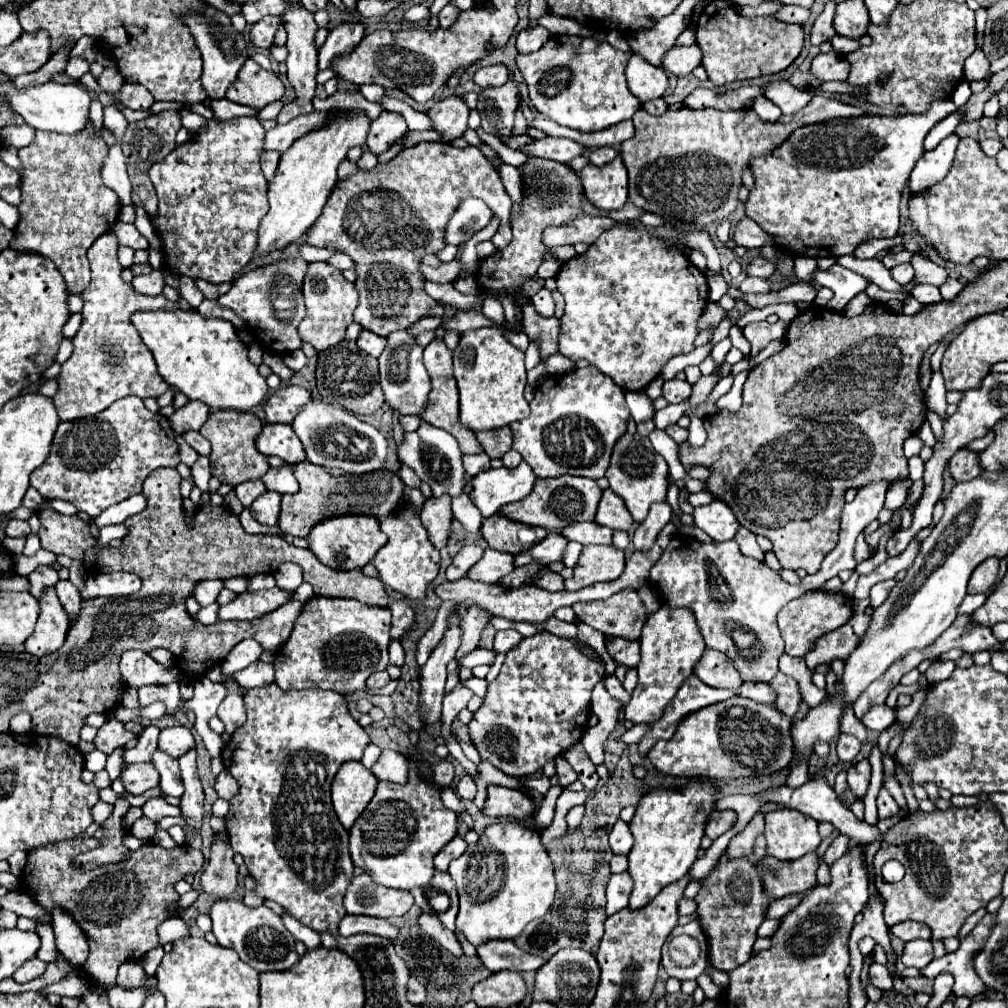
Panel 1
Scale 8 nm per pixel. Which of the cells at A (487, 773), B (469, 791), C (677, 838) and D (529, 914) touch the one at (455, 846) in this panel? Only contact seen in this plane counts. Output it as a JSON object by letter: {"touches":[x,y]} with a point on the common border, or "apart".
{"A":"apart","B":"apart","C":"apart","D":{"touches":[457,857]}}

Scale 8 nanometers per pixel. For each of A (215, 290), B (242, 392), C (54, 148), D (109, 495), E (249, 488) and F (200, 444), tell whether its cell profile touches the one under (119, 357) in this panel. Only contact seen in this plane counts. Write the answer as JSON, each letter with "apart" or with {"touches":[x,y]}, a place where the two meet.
{"A":"apart","B":{"touches":[145,343]},"C":{"touches":[88,259]},"D":{"touches":[105,408]},"E":"apart","F":"apart"}

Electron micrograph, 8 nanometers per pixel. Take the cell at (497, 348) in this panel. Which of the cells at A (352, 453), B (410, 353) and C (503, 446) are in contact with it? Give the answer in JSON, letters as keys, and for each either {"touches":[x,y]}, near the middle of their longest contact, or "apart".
{"A":"apart","B":"apart","C":{"touches":[493,428]}}

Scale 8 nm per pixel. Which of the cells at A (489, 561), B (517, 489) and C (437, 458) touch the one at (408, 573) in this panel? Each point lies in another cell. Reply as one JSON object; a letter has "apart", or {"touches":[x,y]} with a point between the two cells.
{"A":"apart","B":"apart","C":"apart"}

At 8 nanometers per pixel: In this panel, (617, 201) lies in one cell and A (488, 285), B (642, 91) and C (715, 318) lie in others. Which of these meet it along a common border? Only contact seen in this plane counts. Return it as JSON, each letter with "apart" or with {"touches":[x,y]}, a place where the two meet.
{"A":{"touches":[581,184]},"B":"apart","C":"apart"}

